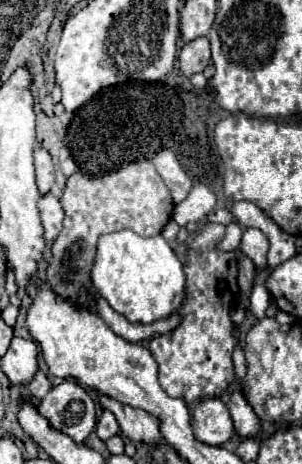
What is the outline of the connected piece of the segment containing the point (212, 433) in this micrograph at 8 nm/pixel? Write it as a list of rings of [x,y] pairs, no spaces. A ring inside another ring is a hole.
[[[219,397],[203,399],[193,409],[191,427],[193,427],[195,437],[207,445],[223,445],[235,433],[229,409]]]

